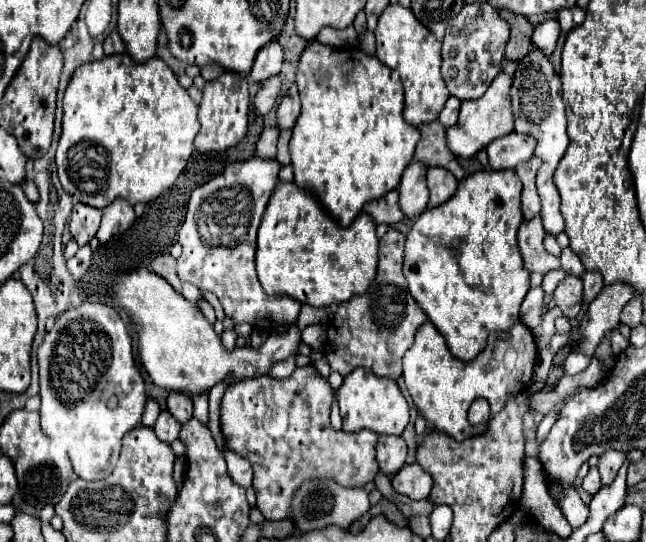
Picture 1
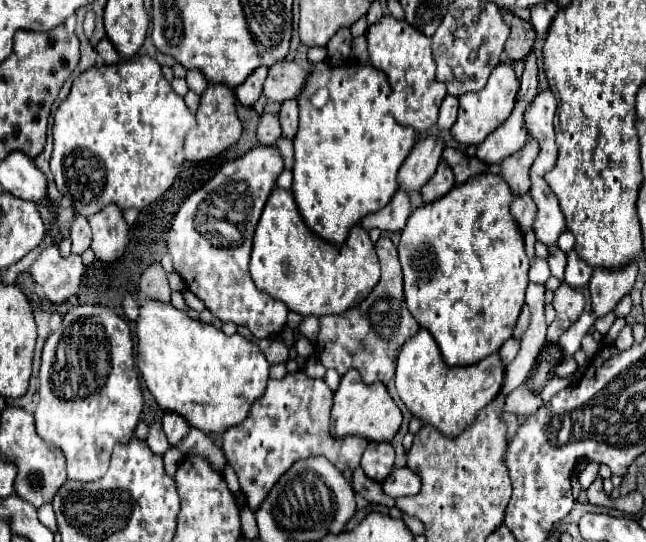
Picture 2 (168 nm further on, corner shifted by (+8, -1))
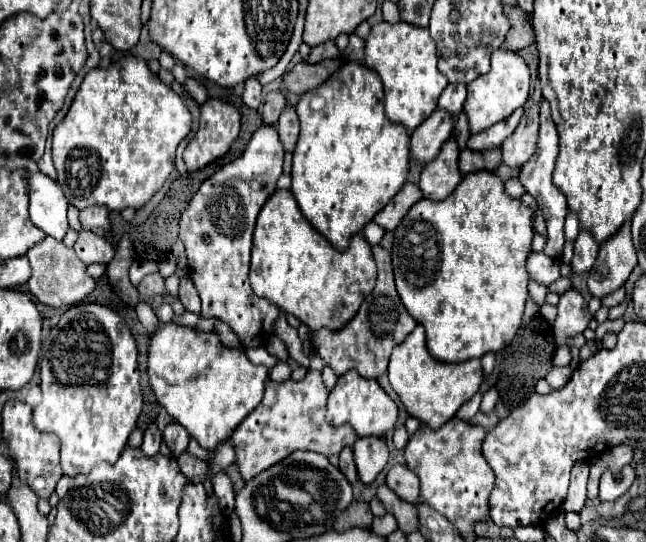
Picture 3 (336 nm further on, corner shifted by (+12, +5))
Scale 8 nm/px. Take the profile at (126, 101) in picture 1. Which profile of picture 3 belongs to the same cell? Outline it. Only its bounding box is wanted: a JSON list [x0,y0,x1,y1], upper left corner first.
[52,55,192,212]

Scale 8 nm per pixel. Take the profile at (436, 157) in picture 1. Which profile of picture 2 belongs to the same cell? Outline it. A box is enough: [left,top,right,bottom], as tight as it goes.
[442,148,488,184]

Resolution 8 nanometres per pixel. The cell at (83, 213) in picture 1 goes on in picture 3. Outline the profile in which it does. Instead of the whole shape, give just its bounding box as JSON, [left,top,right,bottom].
[74,230,114,264]

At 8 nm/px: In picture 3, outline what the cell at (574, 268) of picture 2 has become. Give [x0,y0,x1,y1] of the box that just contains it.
[572,230,600,274]

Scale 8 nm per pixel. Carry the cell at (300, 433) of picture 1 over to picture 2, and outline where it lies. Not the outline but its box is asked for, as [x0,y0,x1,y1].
[220,372,368,512]

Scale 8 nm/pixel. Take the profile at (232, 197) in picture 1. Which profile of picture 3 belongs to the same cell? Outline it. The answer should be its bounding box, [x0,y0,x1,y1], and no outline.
[178,124,284,348]

